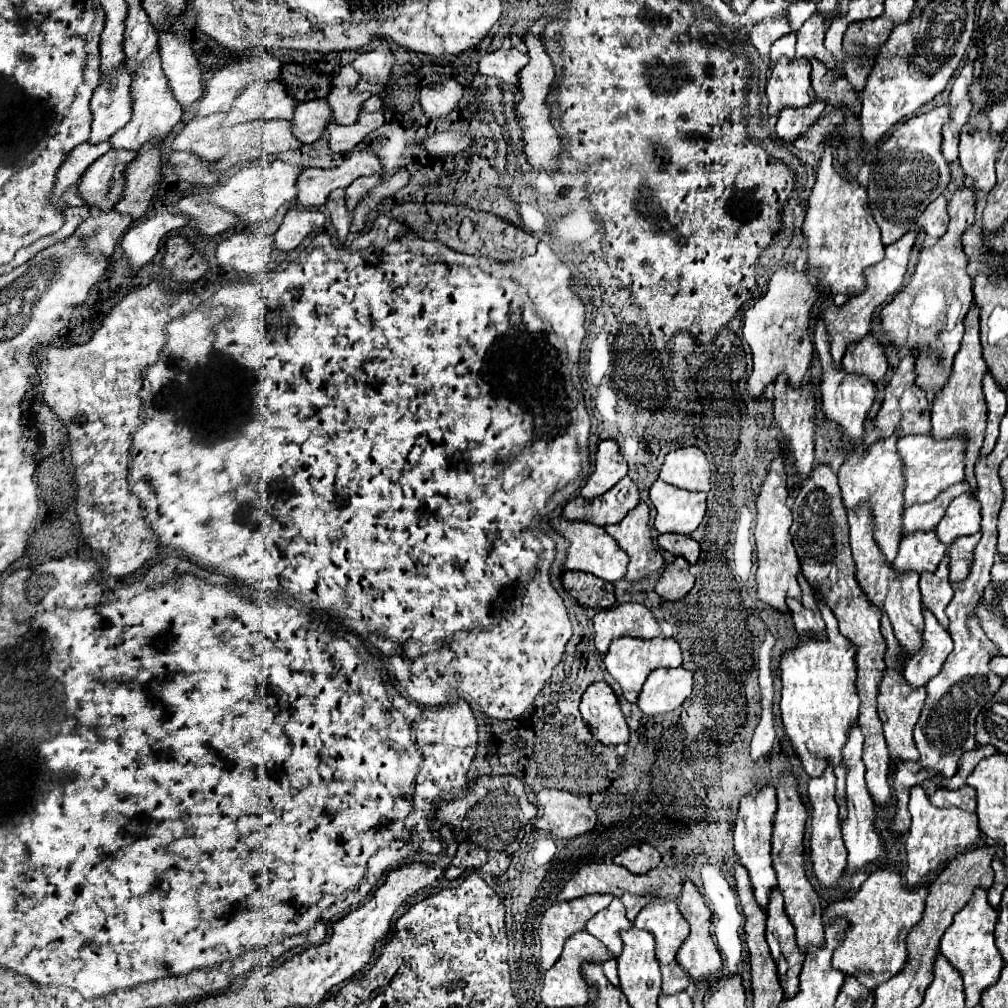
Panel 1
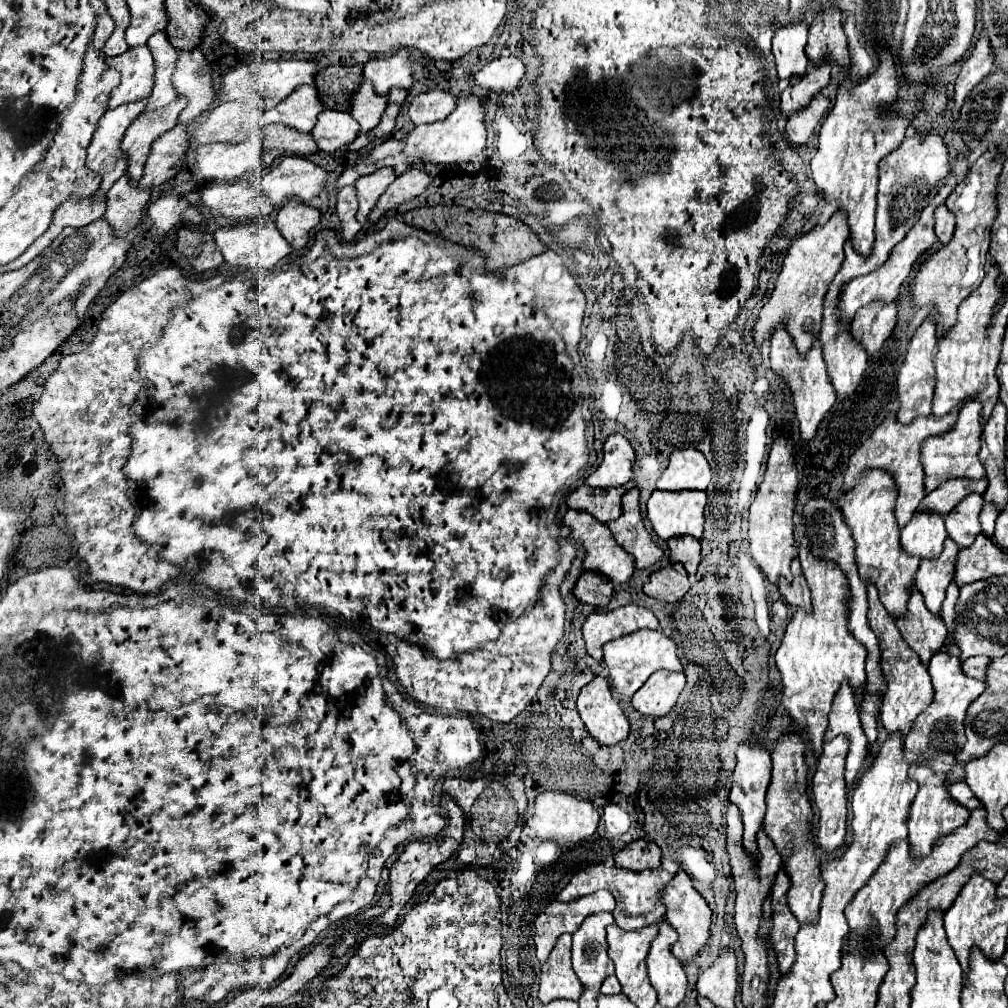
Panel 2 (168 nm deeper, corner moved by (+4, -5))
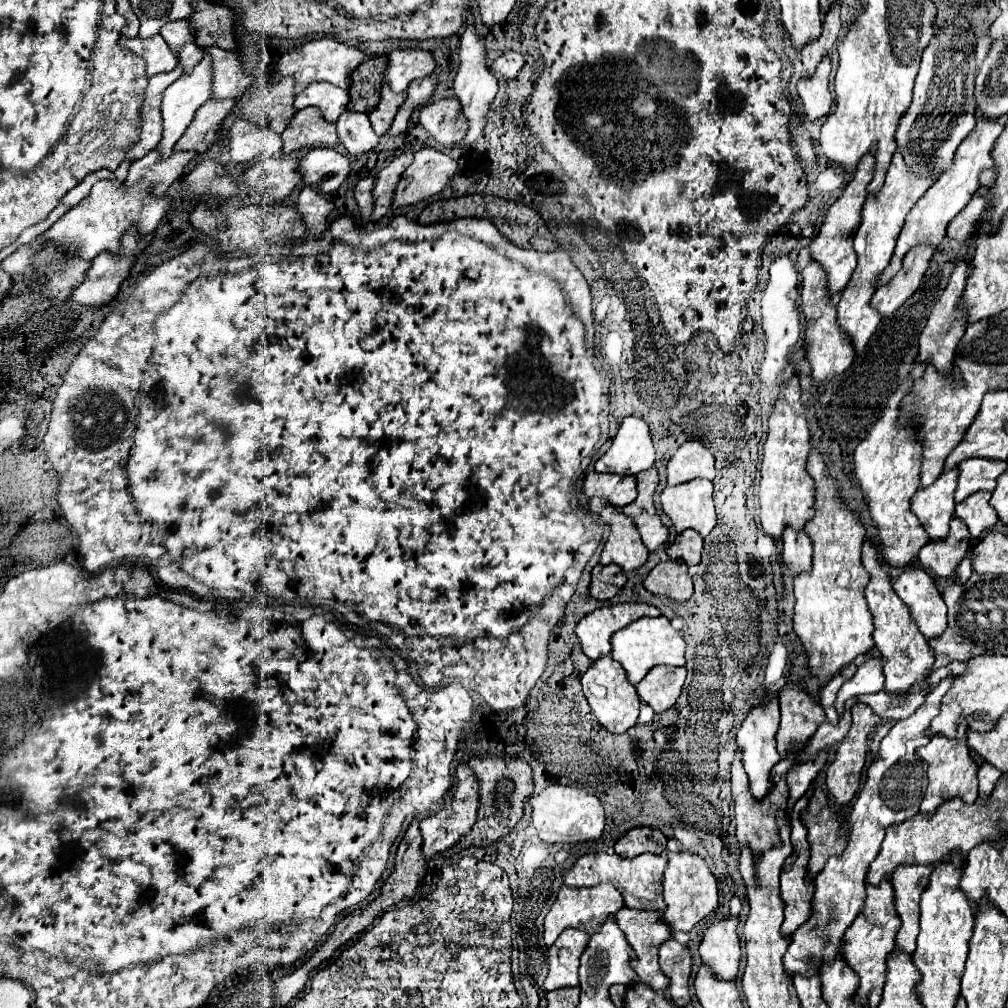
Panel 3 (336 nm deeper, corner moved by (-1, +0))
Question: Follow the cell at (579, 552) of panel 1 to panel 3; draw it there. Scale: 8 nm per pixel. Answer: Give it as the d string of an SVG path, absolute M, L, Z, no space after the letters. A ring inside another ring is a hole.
M591 498L589 510L593 514L599 514L599 518L611 528L611 534L601 552L601 564L605 566L613 562L621 566L623 572L633 572L641 568L647 562L649 552L643 546L635 524L629 518L625 518L621 510L617 510L601 498Z

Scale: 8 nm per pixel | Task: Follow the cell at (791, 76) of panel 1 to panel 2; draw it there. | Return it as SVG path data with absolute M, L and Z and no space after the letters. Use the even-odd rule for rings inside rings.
M806 19L776 27L772 39L772 53L776 57L776 69L782 81L794 75L802 75L806 71L808 67L808 57L804 51L806 35L808 35Z

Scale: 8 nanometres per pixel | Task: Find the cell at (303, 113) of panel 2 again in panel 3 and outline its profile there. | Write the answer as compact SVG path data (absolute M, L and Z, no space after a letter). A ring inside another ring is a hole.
M313 82L309 84L301 94L295 96L295 108L307 108L315 106L321 110L325 120L335 122L341 112L345 112L349 102L349 94L343 88L337 88L329 82Z

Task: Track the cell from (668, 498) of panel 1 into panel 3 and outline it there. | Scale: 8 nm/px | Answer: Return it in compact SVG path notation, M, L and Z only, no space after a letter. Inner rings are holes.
M697 478L693 482L667 486L661 492L661 508L677 532L693 528L705 538L713 530L715 520L713 482Z

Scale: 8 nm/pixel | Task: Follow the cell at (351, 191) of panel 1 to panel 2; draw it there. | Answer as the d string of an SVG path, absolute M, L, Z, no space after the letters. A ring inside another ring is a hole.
M386 167L386 169L378 169L374 171L370 177L362 177L358 183L356 183L356 189L358 189L358 201L360 201L360 209L358 209L358 215L356 219L360 223L366 223L370 211L374 209L378 197L386 191L386 187L396 179L394 175L394 169Z

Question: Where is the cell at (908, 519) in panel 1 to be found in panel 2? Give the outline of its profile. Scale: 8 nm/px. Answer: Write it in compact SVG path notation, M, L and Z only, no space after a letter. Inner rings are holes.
M958 477L958 479L948 479L944 483L940 483L932 493L928 493L922 503L920 503L920 509L932 509L934 513L940 513L940 515L946 515L950 513L966 495L970 493L984 493L988 487L988 479L982 477L982 479L964 479L964 477Z

